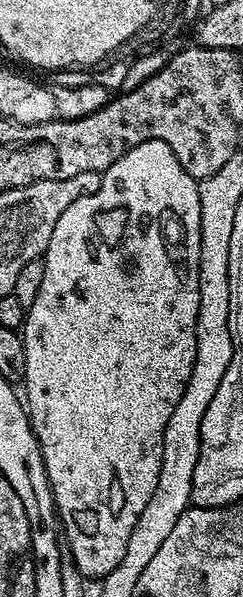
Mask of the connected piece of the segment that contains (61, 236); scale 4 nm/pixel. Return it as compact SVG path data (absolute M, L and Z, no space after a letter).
M161 138L131 147L101 174L99 192L91 192L91 196L75 200L75 204L71 204L71 208L59 216L55 232L51 232L49 237L43 261L43 284L39 284L39 296L35 296L35 304L27 308L23 327L27 348L23 402L27 407L29 422L33 425L33 435L37 437L41 449L47 480L53 493L55 514L75 566L85 580L103 580L116 568L119 560L123 560L127 552L127 540L131 540L131 532L135 532L135 524L139 516L143 516L143 508L147 508L159 484L167 420L171 420L171 412L175 412L175 404L179 404L195 364L197 317L201 303L201 187L198 179L191 177L183 164L175 160L175 152L171 152L171 147L163 144Z

